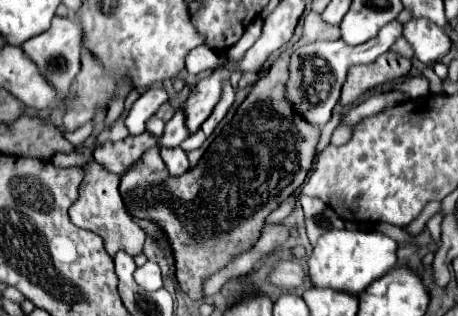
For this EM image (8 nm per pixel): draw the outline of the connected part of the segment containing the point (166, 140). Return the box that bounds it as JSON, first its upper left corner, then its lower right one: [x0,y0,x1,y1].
[160,111,190,147]

